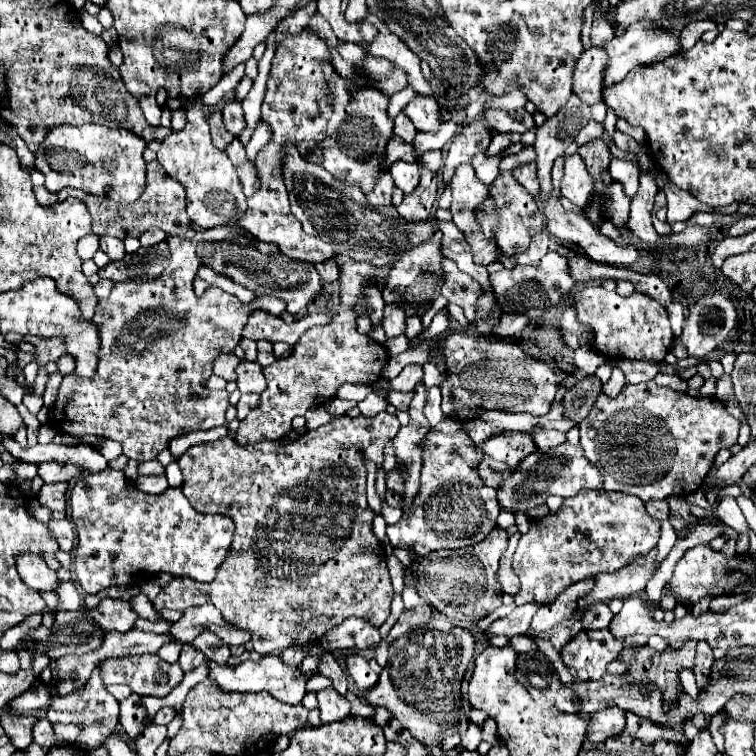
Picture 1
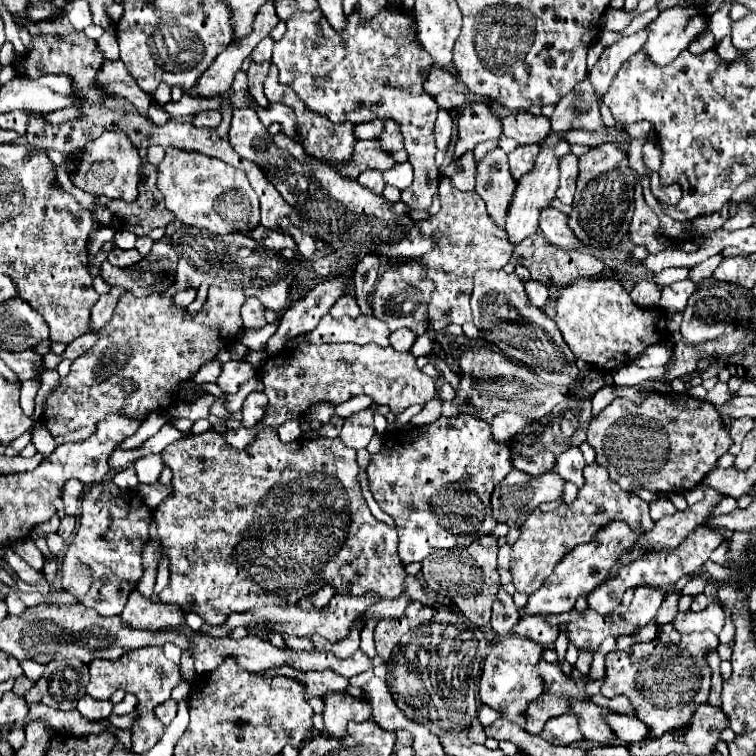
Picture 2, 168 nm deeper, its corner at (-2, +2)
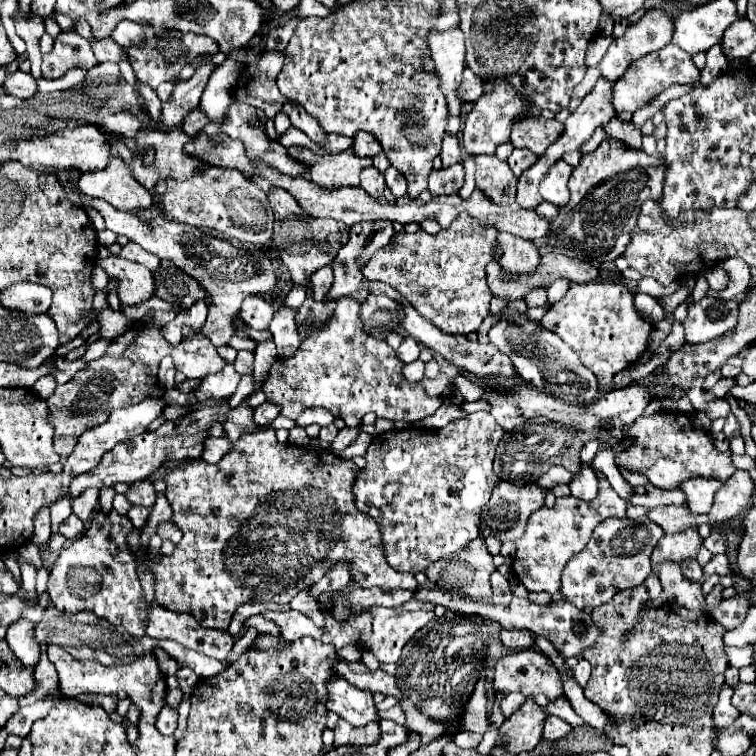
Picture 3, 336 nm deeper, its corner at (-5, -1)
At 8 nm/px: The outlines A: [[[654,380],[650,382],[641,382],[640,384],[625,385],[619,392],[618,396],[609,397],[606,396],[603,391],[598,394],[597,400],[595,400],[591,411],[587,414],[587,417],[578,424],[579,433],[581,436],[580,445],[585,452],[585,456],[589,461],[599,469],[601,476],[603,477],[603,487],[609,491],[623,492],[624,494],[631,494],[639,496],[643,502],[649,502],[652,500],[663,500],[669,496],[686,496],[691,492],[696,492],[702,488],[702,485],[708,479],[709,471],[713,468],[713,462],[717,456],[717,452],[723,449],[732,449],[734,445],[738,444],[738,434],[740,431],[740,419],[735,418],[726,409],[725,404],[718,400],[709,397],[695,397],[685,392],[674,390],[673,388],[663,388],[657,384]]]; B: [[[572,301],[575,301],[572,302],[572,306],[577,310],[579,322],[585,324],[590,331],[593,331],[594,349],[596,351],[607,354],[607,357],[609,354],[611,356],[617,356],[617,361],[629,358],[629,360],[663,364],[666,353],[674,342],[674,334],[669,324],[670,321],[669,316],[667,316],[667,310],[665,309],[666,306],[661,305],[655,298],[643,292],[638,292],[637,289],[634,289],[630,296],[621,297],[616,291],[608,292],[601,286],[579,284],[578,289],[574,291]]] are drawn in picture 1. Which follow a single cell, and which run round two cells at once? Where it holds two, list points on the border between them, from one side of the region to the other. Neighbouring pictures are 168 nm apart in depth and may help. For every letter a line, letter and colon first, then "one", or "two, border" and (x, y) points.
A: one
B: one

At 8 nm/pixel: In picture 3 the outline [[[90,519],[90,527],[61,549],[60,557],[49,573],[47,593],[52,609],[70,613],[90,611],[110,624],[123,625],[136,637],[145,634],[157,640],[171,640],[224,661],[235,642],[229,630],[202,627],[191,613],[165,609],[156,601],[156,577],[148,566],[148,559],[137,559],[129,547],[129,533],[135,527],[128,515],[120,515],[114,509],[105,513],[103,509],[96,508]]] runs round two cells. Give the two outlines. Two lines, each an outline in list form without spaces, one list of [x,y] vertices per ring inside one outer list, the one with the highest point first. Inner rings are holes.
[[[96,508],[90,519],[90,527],[61,549],[60,557],[49,573],[47,593],[52,609],[70,613],[90,611],[98,618],[123,625],[134,636],[142,637],[147,613],[136,569],[137,555],[130,549],[128,540],[135,527],[128,515],[120,515],[114,509],[105,513]]]
[[[141,558],[137,559],[136,569],[138,574],[138,580],[143,590],[143,602],[145,603],[145,611],[147,613],[147,620],[144,626],[145,635],[149,637],[157,638],[157,640],[171,640],[178,642],[187,649],[199,651],[203,655],[207,655],[210,658],[224,661],[232,648],[234,647],[234,636],[230,634],[229,630],[221,631],[214,628],[202,627],[194,615],[187,611],[172,611],[171,609],[165,609],[161,604],[158,604],[155,598],[155,574],[150,570],[148,566],[148,559],[141,561]]]

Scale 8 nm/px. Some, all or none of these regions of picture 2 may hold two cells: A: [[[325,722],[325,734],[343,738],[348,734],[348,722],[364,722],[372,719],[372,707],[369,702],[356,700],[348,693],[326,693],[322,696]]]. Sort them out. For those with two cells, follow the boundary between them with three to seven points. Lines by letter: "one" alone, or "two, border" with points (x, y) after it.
A: one

